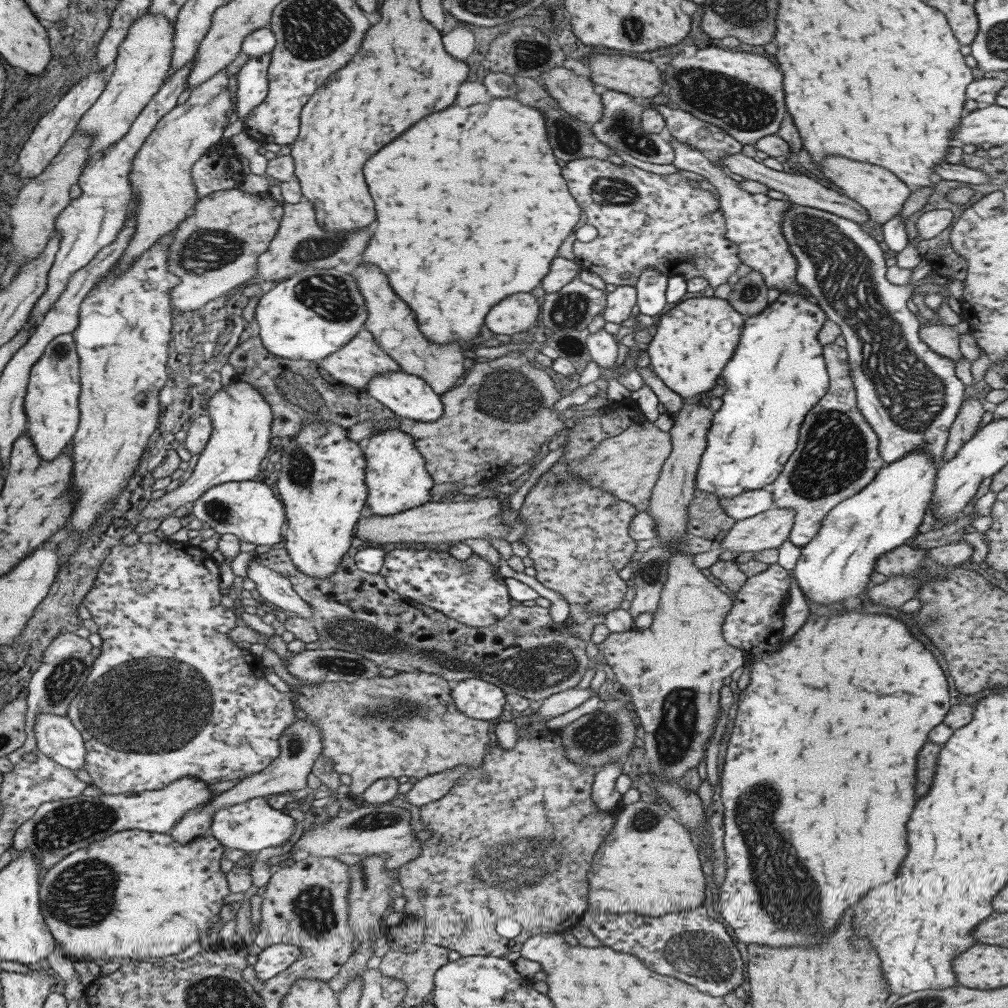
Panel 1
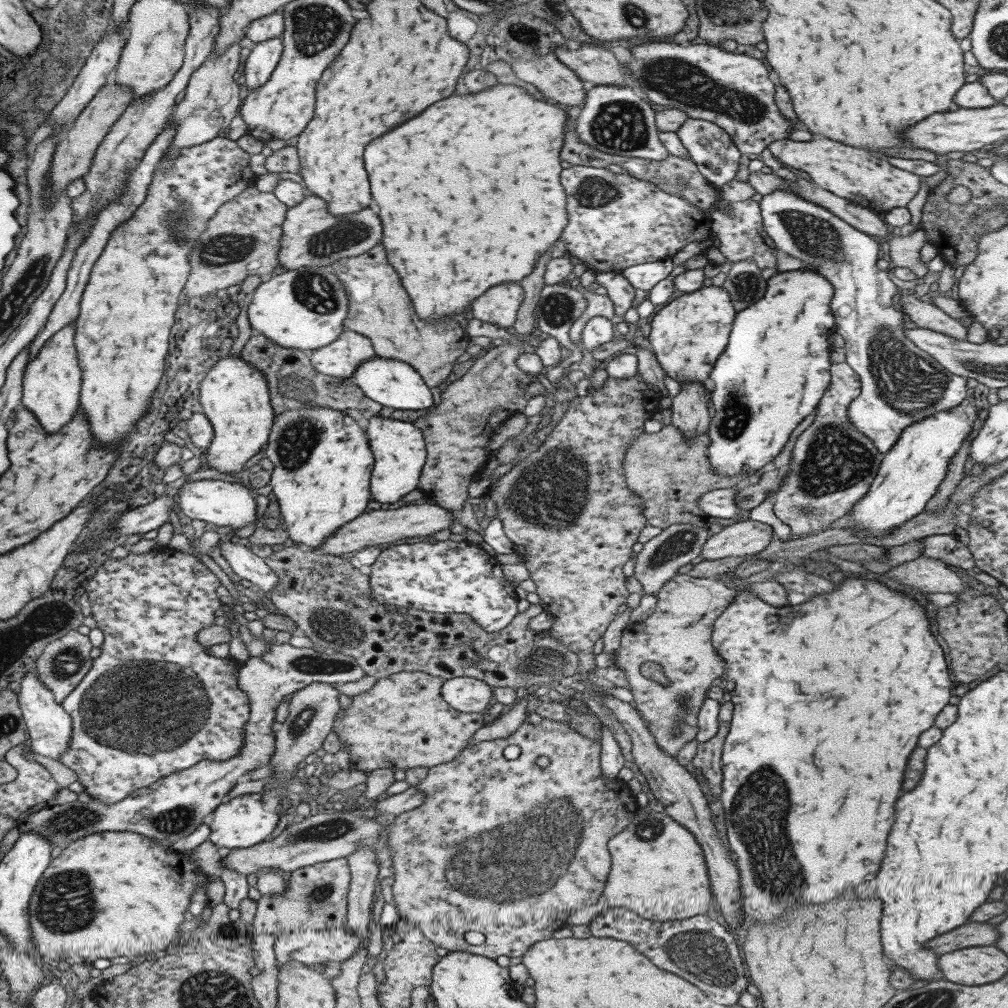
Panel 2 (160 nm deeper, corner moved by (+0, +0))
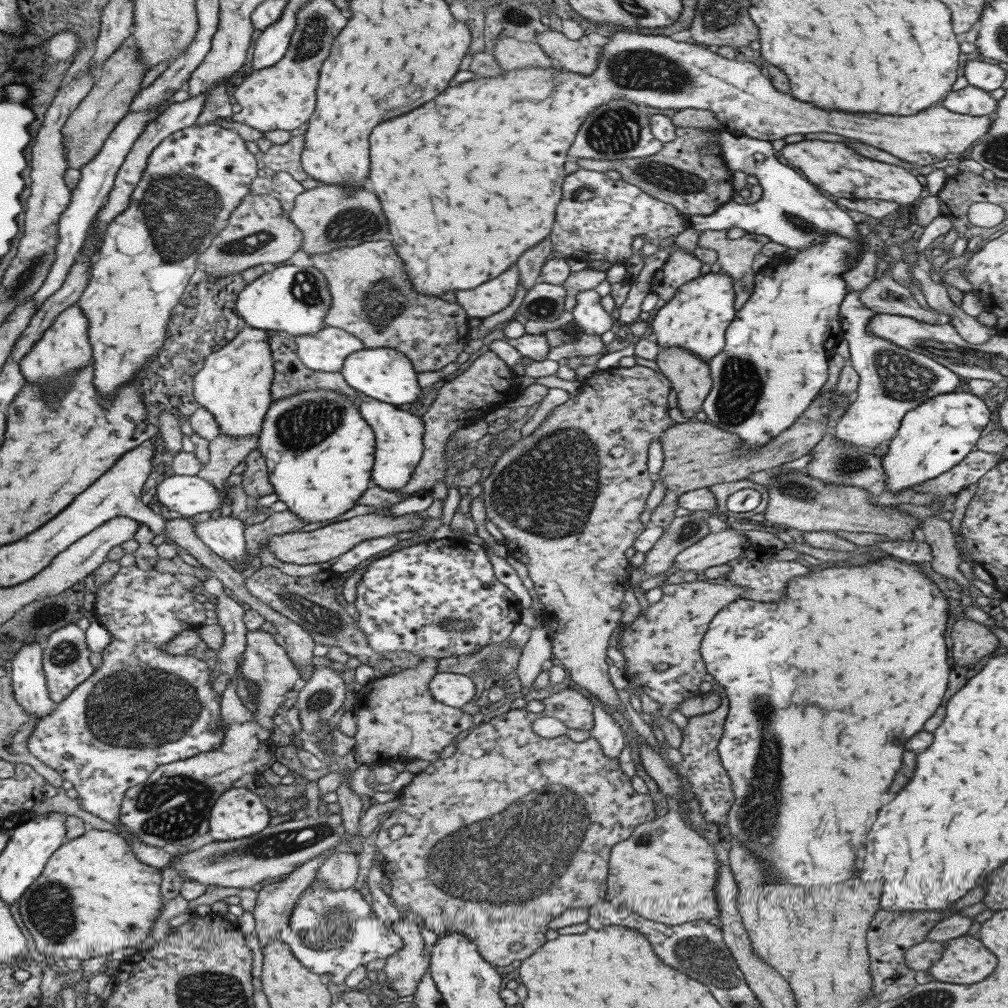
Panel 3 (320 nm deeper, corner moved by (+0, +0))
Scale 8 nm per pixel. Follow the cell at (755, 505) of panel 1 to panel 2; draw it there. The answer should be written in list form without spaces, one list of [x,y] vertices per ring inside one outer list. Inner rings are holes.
[[[734,487],[708,490],[697,499],[696,506],[707,517],[733,518],[739,514]]]

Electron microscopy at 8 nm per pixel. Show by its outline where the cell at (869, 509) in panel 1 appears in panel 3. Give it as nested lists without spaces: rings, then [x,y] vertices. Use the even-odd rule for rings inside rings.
[[[968,392],[938,394],[923,401],[918,407],[908,410],[903,415],[897,432],[895,431],[895,437],[887,442],[887,449],[881,457],[880,463],[886,474],[886,492],[897,494],[899,491],[906,491],[911,485],[935,478],[955,466],[975,448],[976,440],[987,422],[989,422],[987,406],[978,396]]]

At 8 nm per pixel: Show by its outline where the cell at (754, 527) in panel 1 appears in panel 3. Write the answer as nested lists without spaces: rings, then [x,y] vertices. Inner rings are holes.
[[[739,530],[709,533],[675,556],[672,572],[699,573],[709,567],[725,565],[727,561],[741,558],[742,552],[751,544]]]

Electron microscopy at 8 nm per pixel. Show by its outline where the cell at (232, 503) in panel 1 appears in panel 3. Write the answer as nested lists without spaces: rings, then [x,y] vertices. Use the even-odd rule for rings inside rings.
[[[169,475],[156,485],[155,496],[160,504],[181,516],[220,509],[222,498],[210,482],[196,476]]]

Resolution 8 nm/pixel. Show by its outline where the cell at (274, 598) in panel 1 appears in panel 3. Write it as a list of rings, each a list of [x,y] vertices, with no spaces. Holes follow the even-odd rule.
[[[220,514],[217,518],[209,517],[204,522],[196,522],[192,529],[195,536],[219,558],[243,564],[243,570],[250,566],[252,560],[245,554],[242,516]]]

